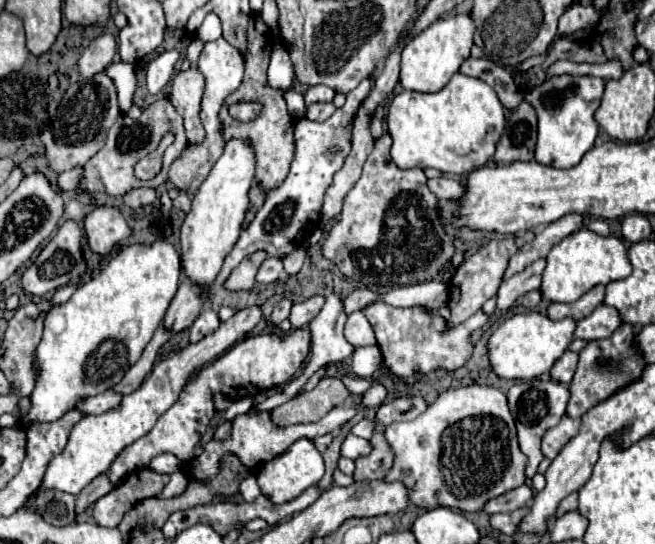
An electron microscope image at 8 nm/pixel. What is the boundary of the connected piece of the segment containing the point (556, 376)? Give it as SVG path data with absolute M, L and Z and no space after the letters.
M566 351L552 367L550 375L554 381L560 381L560 383L570 383L572 377L574 377L574 371L576 371L576 361L578 361L578 353L576 351Z

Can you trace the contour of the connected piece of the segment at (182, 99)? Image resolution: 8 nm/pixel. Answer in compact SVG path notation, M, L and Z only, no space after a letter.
M190 67L174 75L168 99L172 101L174 109L182 115L184 129L192 145L204 141L204 125L200 121L202 93L204 93L204 77L196 67Z

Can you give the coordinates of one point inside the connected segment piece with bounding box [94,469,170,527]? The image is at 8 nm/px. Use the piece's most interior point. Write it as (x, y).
(108, 511)

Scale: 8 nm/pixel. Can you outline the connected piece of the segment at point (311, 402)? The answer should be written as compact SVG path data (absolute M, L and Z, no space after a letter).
M324 377L312 391L272 409L272 421L282 427L294 423L314 423L320 421L332 407L344 405L350 395L352 393L346 389L342 379Z

